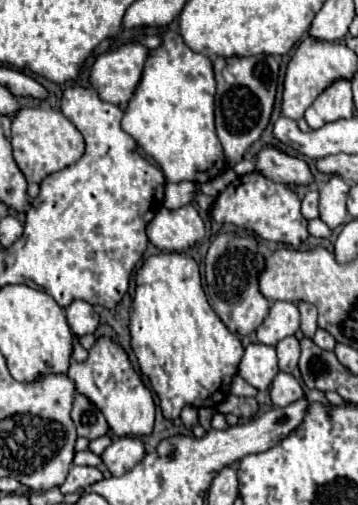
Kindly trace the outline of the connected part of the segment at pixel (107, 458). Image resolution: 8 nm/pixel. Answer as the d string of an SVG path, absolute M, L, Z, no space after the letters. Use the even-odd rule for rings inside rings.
M114 438L114 442L102 452L102 462L112 476L122 476L144 456L144 444L140 438Z

